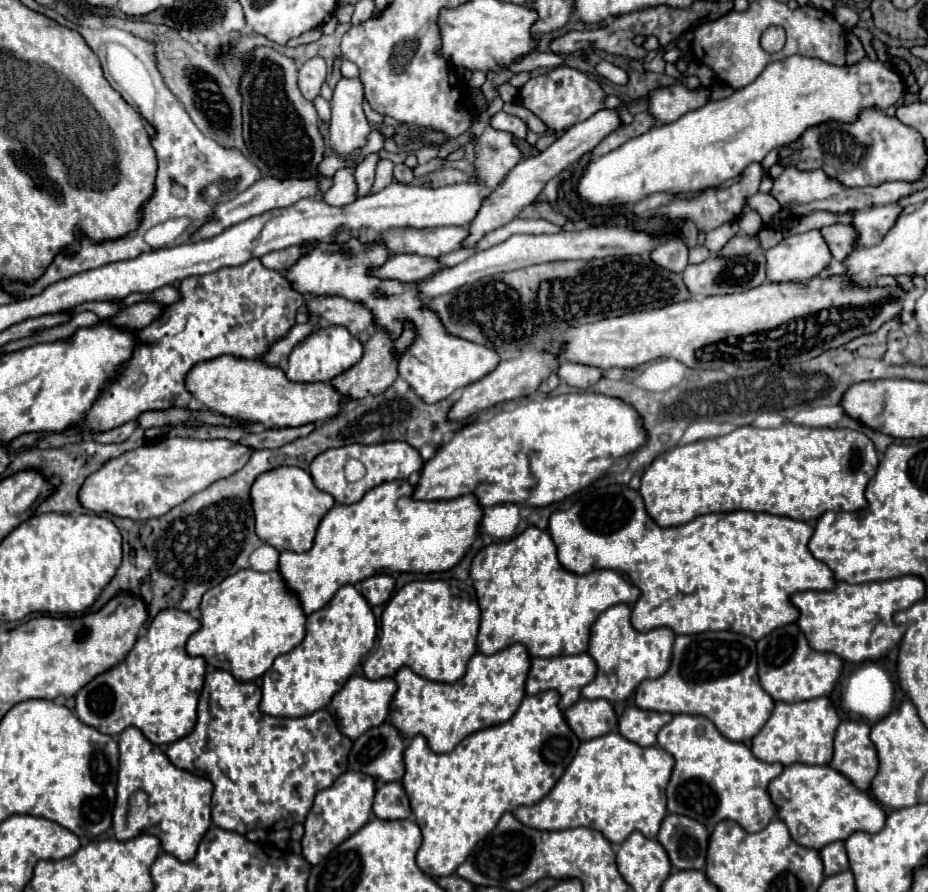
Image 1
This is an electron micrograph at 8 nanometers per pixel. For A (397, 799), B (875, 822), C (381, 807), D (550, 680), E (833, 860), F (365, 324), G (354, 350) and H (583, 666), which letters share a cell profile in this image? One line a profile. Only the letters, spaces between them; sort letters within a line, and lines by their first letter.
A C
B
D H
E
F
G

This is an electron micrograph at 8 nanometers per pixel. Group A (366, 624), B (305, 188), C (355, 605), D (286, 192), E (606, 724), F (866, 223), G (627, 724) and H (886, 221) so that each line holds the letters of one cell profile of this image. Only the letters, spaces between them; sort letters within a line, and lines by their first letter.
A C
B D
E
F H
G

